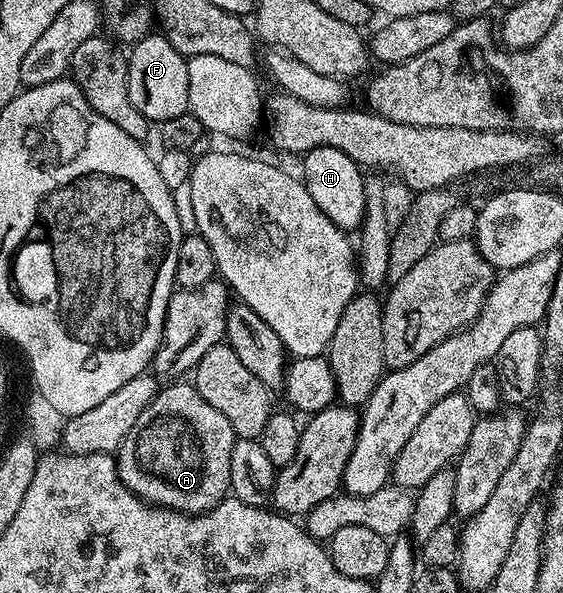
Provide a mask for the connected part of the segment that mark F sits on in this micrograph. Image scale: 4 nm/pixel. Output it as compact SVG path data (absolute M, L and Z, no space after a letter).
M150 33L143 36L132 44L127 58L129 60L127 89L131 97L131 105L135 105L135 109L139 109L139 113L143 113L143 117L147 117L150 124L162 125L169 118L179 117L188 112L189 59L181 55L179 49L175 49L175 45L171 45L171 41L165 39L164 34Z

